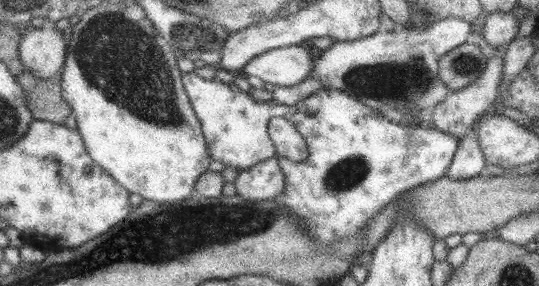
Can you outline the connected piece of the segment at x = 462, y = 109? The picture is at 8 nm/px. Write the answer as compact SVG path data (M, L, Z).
M496 46L493 58L486 60L485 67L479 74L479 77L462 89L451 91L445 95L445 99L435 105L435 108L430 112L433 127L448 133L453 137L463 137L469 128L473 128L480 115L485 113L493 104L495 99L498 99L499 88L498 85L501 81L501 64L504 46Z

